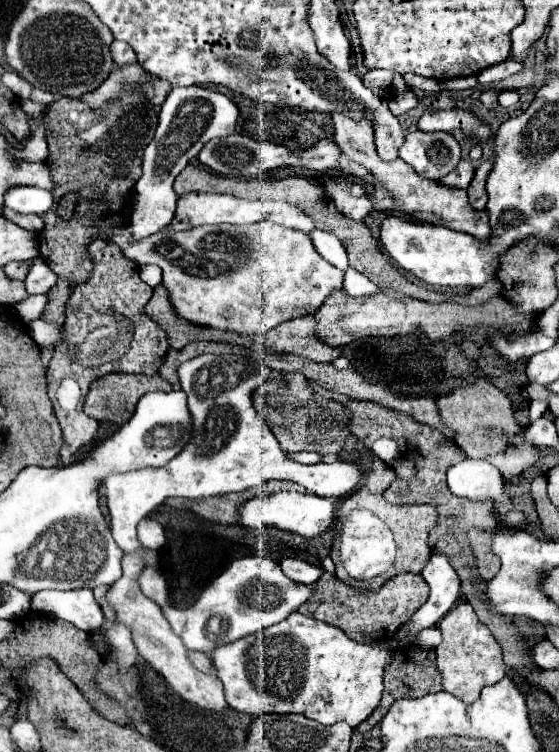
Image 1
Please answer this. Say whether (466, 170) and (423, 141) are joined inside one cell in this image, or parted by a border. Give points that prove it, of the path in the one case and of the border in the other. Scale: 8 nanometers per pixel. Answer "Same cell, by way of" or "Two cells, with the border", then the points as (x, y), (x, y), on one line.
Two cells, with the border (439, 181), (443, 177), (446, 177), (448, 174), (450, 174), (450, 172), (454, 170), (456, 164), (458, 164), (458, 162), (462, 158)

